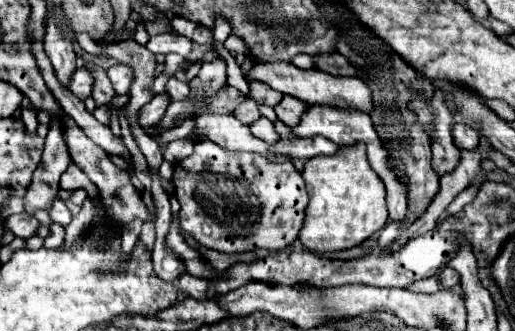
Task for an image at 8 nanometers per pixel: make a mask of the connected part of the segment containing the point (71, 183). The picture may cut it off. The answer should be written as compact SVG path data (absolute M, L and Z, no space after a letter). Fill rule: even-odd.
M73 162L61 175L59 187L70 192L78 188L84 188L87 190L89 196L97 196L97 190L99 190L99 188L88 179L87 175Z

